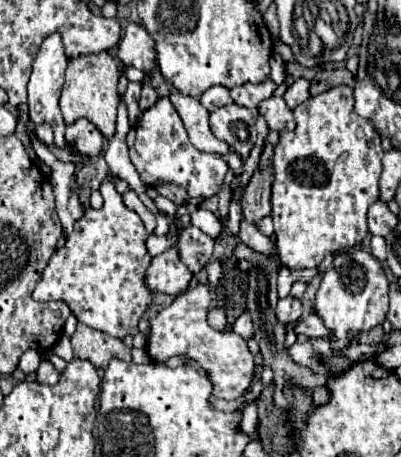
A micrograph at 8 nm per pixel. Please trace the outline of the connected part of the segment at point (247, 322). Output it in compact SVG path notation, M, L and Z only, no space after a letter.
M243 310L243 314L235 320L233 330L235 330L237 334L241 334L245 340L251 338L251 334L253 334L253 326L251 326L251 316L249 316L247 310Z

